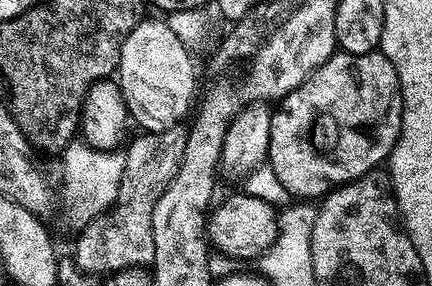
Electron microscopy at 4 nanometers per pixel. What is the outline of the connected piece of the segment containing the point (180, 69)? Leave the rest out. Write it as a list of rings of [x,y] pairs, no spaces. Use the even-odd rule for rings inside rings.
[[[143,18],[120,48],[120,66],[117,71],[117,82],[124,94],[125,105],[132,121],[140,125],[142,131],[161,133],[176,127],[188,112],[195,92],[195,68],[193,60],[183,44],[180,33],[170,27],[166,19]]]

